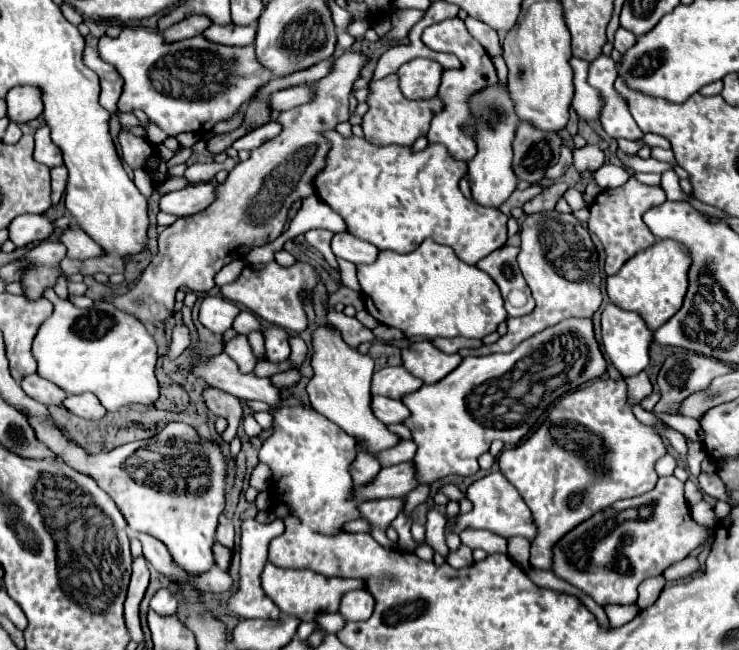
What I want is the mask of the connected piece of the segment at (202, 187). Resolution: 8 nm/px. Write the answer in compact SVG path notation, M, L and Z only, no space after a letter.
M188 184L178 192L164 194L160 198L160 210L174 216L192 216L202 212L214 200L214 184Z

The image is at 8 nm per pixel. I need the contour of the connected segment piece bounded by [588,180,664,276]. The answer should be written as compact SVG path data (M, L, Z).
M628 180L624 186L614 188L614 190L602 190L596 196L594 204L590 206L588 228L590 228L590 232L594 232L598 236L598 240L604 246L606 276L616 274L626 264L626 260L630 260L632 256L650 248L650 244L656 242L652 232L642 222L642 214L662 202L664 202L664 190L660 186L644 186L638 180Z

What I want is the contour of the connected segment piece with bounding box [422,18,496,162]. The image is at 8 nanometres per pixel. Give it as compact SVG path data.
M450 18L450 20L444 20L440 24L426 28L422 34L422 42L436 52L454 54L462 62L462 70L442 74L442 84L440 84L438 94L444 100L446 108L434 116L430 132L428 132L428 144L444 144L452 158L468 162L476 156L474 132L470 134L470 124L474 122L470 98L476 92L482 92L484 88L496 84L496 74L492 74L492 60L490 60L488 52L484 50L484 46L466 30L464 20L460 20L460 18Z

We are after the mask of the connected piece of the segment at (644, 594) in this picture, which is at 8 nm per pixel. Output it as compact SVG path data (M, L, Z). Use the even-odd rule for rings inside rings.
M654 576L654 578L644 580L644 582L638 586L638 600L636 600L636 606L638 606L640 610L652 606L652 604L656 602L656 598L660 596L664 584L666 584L664 576Z

